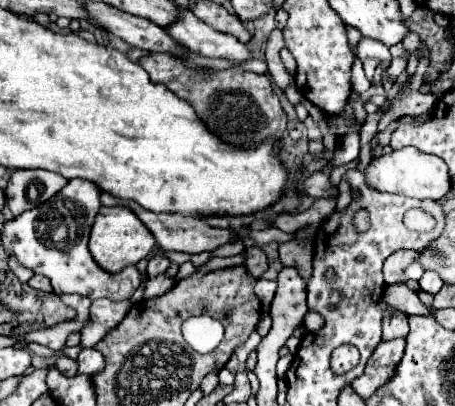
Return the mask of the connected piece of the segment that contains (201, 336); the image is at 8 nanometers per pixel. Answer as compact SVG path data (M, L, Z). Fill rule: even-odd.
M193 316L182 324L182 334L185 341L196 352L212 352L220 340L224 338L224 327L221 322L208 316Z

